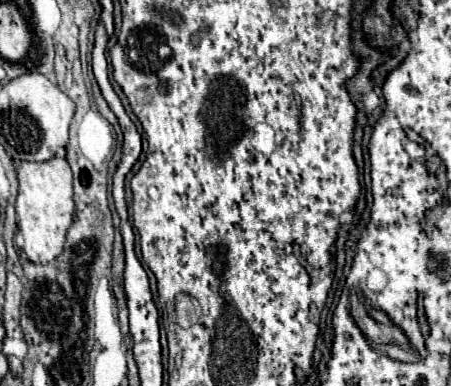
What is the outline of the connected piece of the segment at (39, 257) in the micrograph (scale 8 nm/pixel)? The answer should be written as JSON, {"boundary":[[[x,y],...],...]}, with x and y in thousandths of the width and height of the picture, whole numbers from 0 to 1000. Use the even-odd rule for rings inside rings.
{"boundary":[[[118,404],[100,420],[47,420],[38,430],[42,503],[38,503],[38,591],[51,606],[51,653],[69,679],[118,679],[144,632],[149,591],[162,575],[162,456],[144,409]]]}

